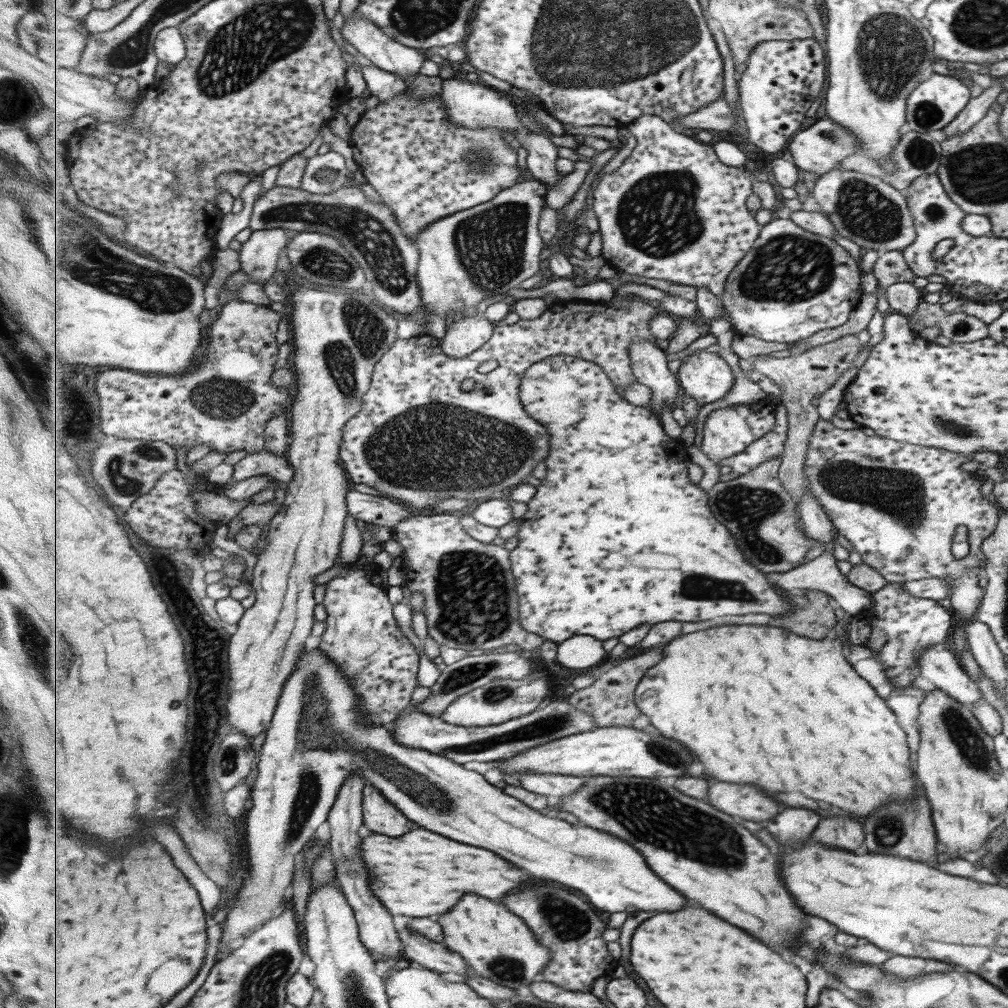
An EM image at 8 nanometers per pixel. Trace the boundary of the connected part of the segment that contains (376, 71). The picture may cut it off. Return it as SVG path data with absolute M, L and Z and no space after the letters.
M373 64L362 66L361 71L363 71L367 81L369 95L376 96L379 103L393 100L398 94L404 92L409 85L409 80L406 80L406 78L381 70L381 68Z

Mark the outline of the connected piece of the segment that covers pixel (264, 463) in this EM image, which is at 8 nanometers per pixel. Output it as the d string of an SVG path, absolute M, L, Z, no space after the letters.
M262 450L257 454L247 454L235 465L233 482L261 475L273 476L278 481L289 484L296 477L296 472L287 457Z

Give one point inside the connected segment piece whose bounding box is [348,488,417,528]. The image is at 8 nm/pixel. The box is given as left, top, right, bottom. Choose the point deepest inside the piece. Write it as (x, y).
(365, 508)

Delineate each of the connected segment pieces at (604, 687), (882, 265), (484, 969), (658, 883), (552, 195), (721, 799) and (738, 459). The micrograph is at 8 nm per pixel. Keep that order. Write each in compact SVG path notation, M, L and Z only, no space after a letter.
M657 647L643 652L631 659L615 665L599 676L591 686L576 690L572 695L567 696L569 702L579 710L588 712L601 728L609 726L635 726L635 720L641 716L641 711L636 705L636 690L645 673L654 666L657 666L663 658L664 649Z
M889 250L879 254L873 265L873 274L876 278L877 286L881 287L881 292L896 282L912 282L914 274L905 264L902 251Z
M465 894L461 904L453 906L449 914L443 914L439 922L445 926L444 944L463 956L474 973L503 986L525 992L532 982L541 978L544 968L552 961L551 951L541 945L532 927L495 900Z
M316 642L306 646L296 672L284 686L276 713L266 731L257 768L258 775L251 786L254 805L247 813L246 826L249 876L229 899L225 924L221 930L222 940L218 946L218 951L230 949L228 955L249 935L255 933L259 926L270 921L275 910L284 904L285 892L294 881L297 855L313 839L317 828L323 822L328 822L341 787L353 773L361 773L393 806L419 826L437 834L445 834L447 838L453 838L457 842L493 850L495 854L509 858L509 862L519 864L519 868L525 868L529 874L555 880L559 884L565 884L567 888L581 891L601 910L673 912L681 910L687 904L687 898L679 896L677 890L663 882L649 868L645 856L629 842L583 823L573 825L541 814L533 807L526 806L521 799L487 782L485 776L473 771L473 768L428 750L409 748L396 741L389 726L366 722L366 716L360 712L360 696L340 668L317 647Z
M575 161L575 170L571 174L564 175L555 186L547 185L547 196L544 196L544 205L553 208L553 210L566 206L583 182L592 164L593 161L592 163Z
M727 782L715 783L710 786L708 800L709 804L721 812L727 812L733 817L741 816L753 822L771 820L785 810L785 806L781 806L779 802L769 798L763 790L751 784L737 786Z
M780 404L776 412L776 419L776 425L771 432L756 440L741 454L725 459L720 466L731 467L738 475L742 475L761 467L763 463L775 457L783 458L790 429L788 408Z

